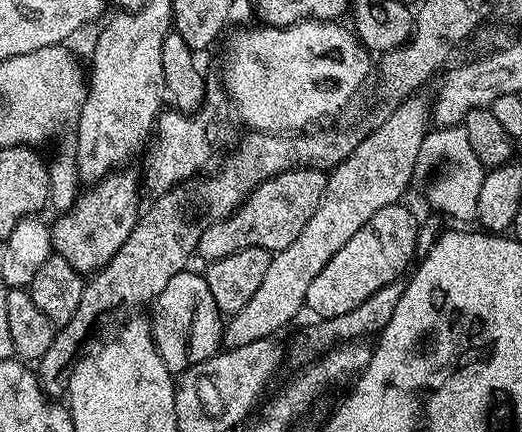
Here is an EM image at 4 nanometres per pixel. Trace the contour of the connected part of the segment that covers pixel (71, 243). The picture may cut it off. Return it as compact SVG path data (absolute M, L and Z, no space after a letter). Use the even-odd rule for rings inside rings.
M118 170L100 180L92 189L85 189L89 191L82 190L72 207L58 214L57 220L52 220L54 252L71 261L75 270L93 273L105 267L107 261L111 261L111 257L119 253L119 245L123 245L123 241L131 237L131 229L135 229L139 208L142 206L143 187L139 182L138 172L136 175L129 170Z

